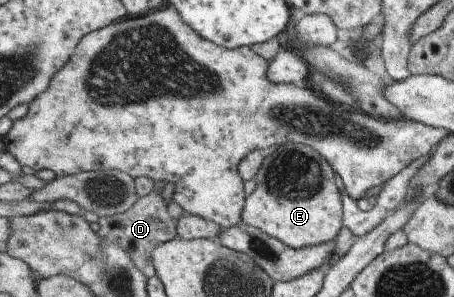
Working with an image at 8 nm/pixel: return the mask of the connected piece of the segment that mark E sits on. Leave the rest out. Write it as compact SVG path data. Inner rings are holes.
M284 141L265 155L258 168L255 189L244 200L242 222L262 230L291 248L323 244L334 240L342 228L341 196L333 179L333 169L324 158L303 143Z

